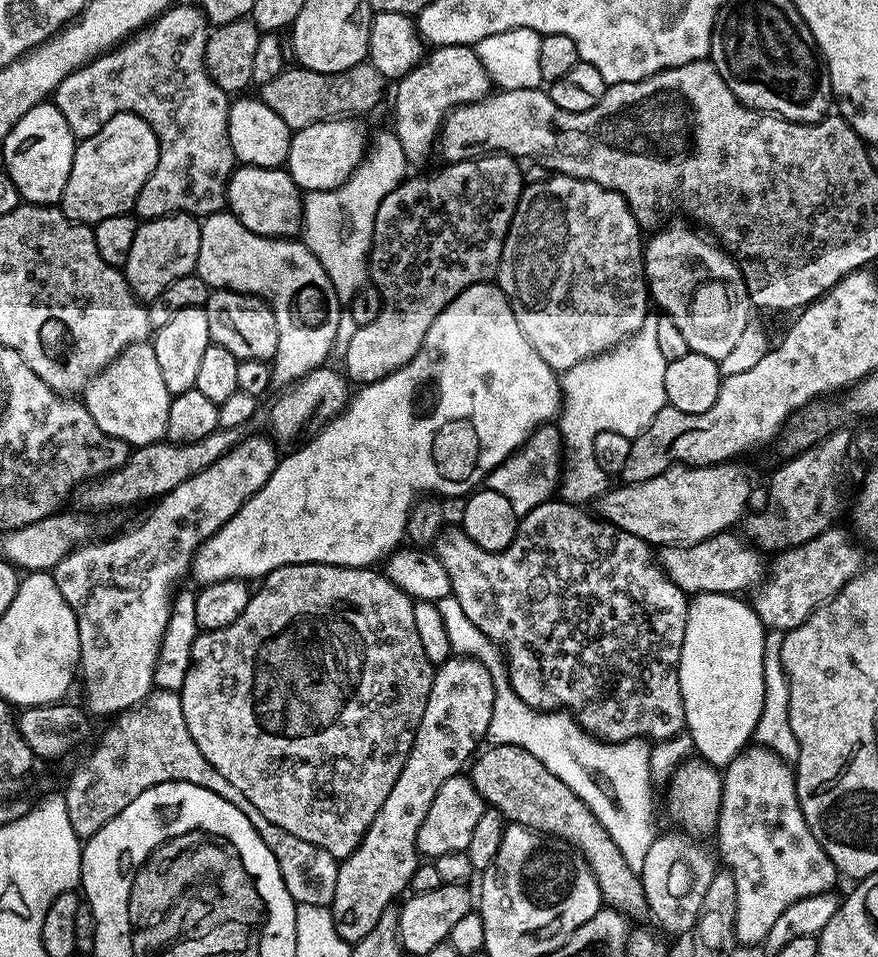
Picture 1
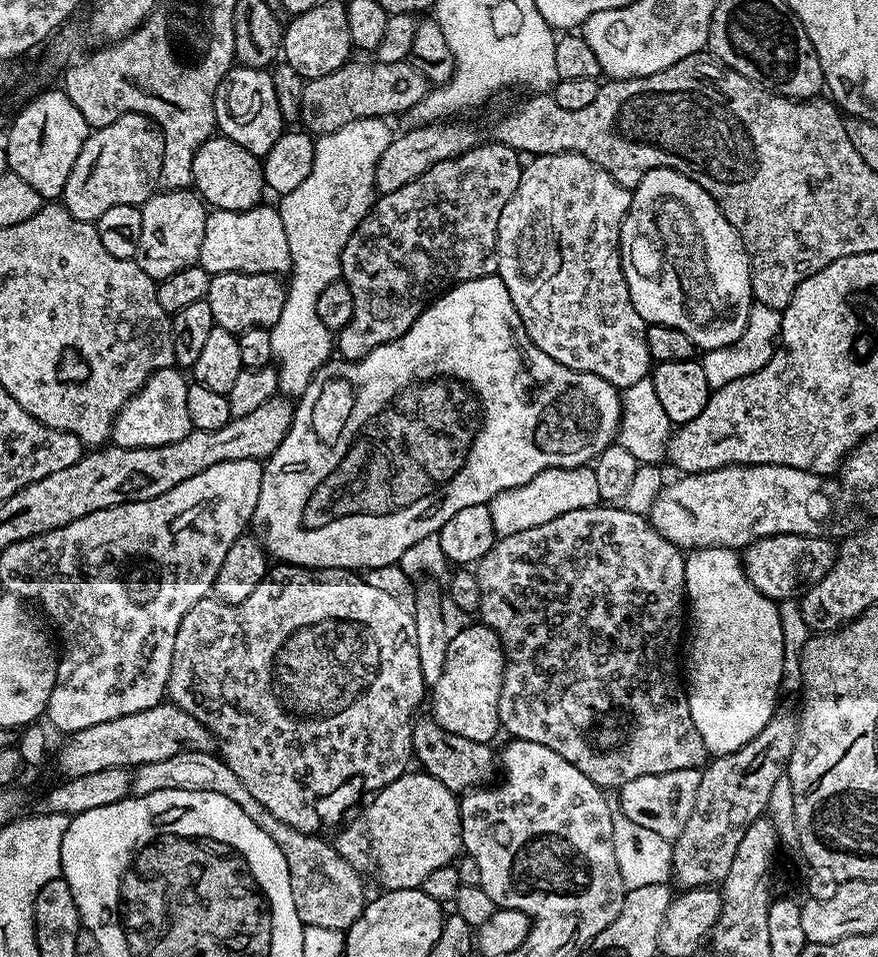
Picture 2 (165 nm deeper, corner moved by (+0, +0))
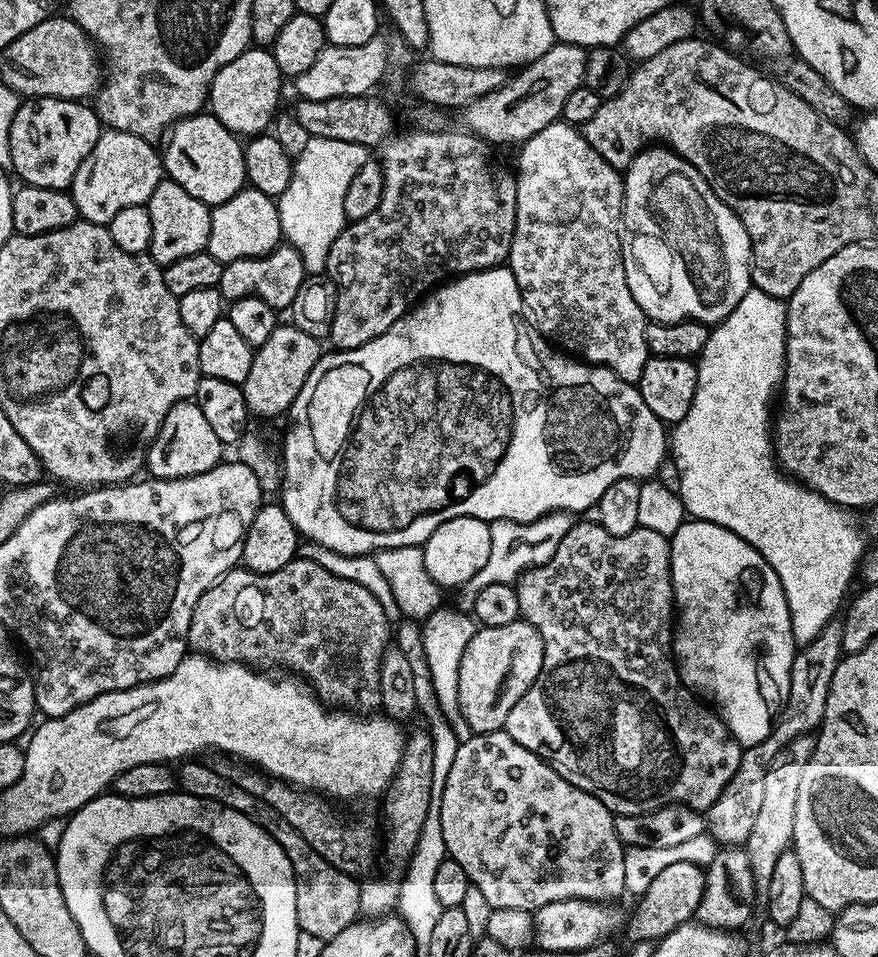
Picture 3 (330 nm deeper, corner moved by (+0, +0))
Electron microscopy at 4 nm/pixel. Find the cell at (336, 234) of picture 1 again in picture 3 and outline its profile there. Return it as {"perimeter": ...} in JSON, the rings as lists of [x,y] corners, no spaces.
{"perimeter":[[[317,136],[308,137],[306,150],[295,157],[290,186],[276,200],[276,209],[283,239],[302,256],[305,273],[320,274],[327,269],[330,246],[346,227],[346,190],[369,159],[365,145]]]}

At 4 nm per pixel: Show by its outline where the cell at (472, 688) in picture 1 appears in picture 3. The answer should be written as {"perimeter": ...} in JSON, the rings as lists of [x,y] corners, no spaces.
{"perimeter":[[[523,618],[510,622],[510,626],[477,627],[458,666],[458,706],[473,733],[503,729],[518,698],[522,698],[538,678],[543,657],[542,634]]]}

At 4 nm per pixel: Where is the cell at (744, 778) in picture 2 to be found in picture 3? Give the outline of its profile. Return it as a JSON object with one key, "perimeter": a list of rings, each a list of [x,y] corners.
{"perimeter":[[[843,623],[828,624],[814,638],[814,642],[803,645],[792,659],[790,670],[790,690],[784,700],[783,709],[772,725],[766,739],[757,744],[749,744],[741,751],[738,770],[734,770],[734,778],[726,782],[726,790],[718,798],[718,802],[706,812],[706,832],[717,840],[720,846],[744,846],[750,838],[750,829],[760,812],[764,797],[764,780],[766,770],[788,743],[799,736],[815,733],[824,721],[826,698],[830,694],[830,681],[834,678],[834,670],[838,670],[838,662],[842,659],[840,635]]]}

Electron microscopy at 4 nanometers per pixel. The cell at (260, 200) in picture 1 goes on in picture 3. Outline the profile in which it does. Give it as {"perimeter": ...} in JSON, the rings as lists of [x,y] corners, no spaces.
{"perimeter":[[[197,114],[188,116],[185,120],[179,120],[172,125],[167,133],[168,145],[162,148],[162,168],[167,179],[178,182],[186,194],[198,198],[204,204],[215,206],[234,198],[240,189],[245,187],[244,174],[244,149],[235,132],[232,132],[216,116],[211,114]]]}

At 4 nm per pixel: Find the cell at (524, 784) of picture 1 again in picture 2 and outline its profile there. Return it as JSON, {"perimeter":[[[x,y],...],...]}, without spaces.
{"perimeter":[[[431,718],[417,719],[412,725],[412,750],[415,763],[423,771],[438,778],[442,786],[446,786],[457,794],[463,794],[477,786],[488,786],[493,783],[492,775],[495,772],[497,775],[498,772],[498,756],[495,751],[492,753],[492,747],[493,745],[488,742],[450,734],[442,730],[442,726],[438,726]]]}

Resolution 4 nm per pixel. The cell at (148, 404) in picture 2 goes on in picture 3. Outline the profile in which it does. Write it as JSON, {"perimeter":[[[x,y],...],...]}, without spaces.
{"perimeter":[[[181,400],[166,414],[160,432],[148,445],[146,468],[153,477],[162,480],[179,480],[181,476],[197,476],[221,463],[225,445],[206,422],[202,410],[192,400]]]}

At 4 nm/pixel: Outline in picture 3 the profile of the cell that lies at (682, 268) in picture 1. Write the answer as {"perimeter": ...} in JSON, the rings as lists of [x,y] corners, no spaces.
{"perimeter":[[[648,146],[643,152],[637,152],[632,163],[623,173],[622,179],[624,181],[622,247],[624,249],[624,265],[626,266],[626,282],[630,286],[630,294],[634,298],[634,302],[638,302],[638,306],[642,306],[645,317],[649,321],[658,324],[677,324],[683,320],[697,320],[703,324],[715,326],[725,320],[730,314],[730,310],[734,310],[734,306],[738,306],[738,302],[742,302],[742,298],[747,294],[749,288],[753,287],[752,247],[750,238],[746,234],[746,226],[742,226],[740,219],[722,203],[718,194],[714,194],[714,190],[710,190],[706,178],[702,178],[702,174],[698,174],[698,170],[694,170],[690,161],[684,160],[667,146]]]}

